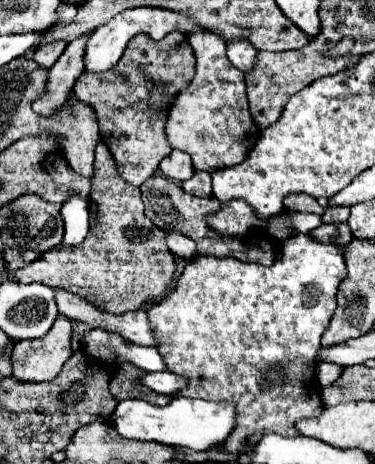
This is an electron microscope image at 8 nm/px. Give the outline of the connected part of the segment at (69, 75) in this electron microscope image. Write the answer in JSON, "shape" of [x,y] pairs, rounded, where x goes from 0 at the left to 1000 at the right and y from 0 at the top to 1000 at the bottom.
{"shape":[[[237,75],[184,93],[168,119],[152,127],[152,136],[131,149],[120,205],[88,222],[88,239],[99,248],[136,252],[173,226],[189,188],[200,183],[205,166],[221,157],[221,114],[232,84]]]}

